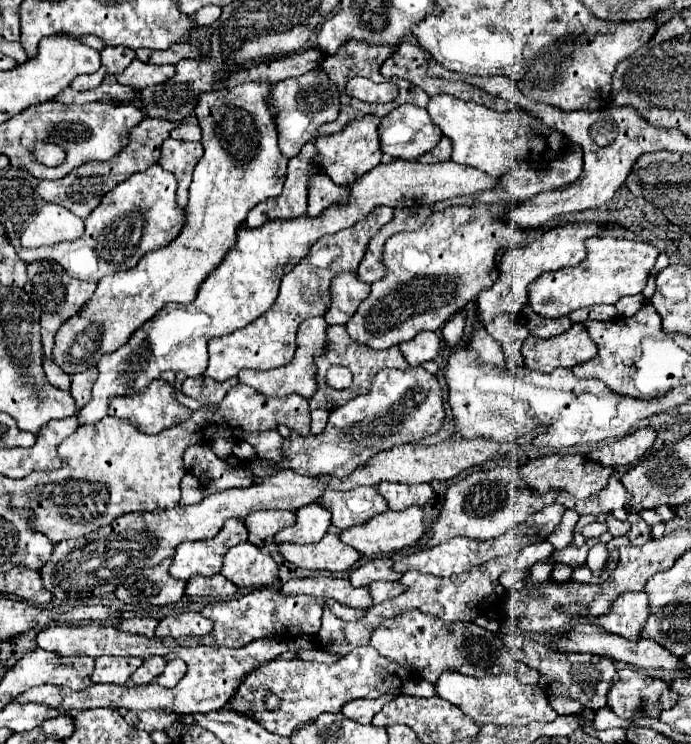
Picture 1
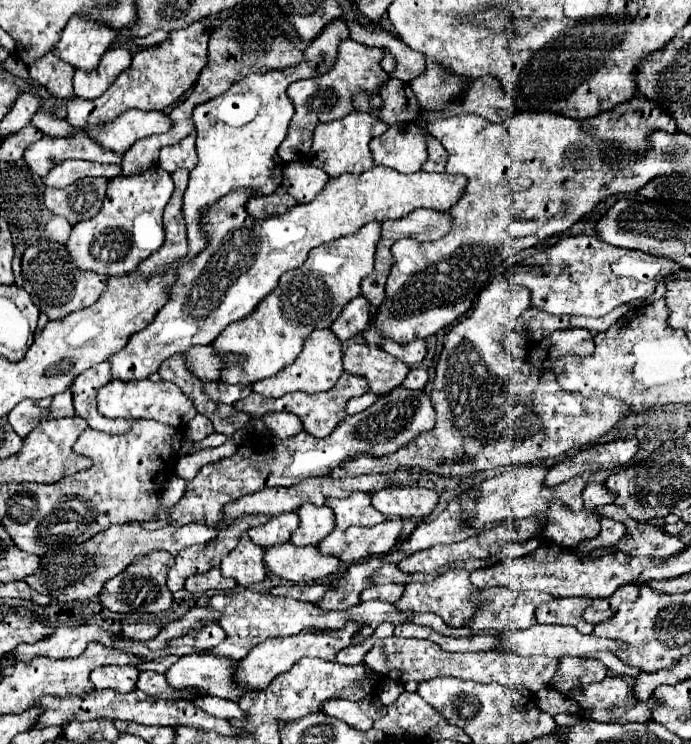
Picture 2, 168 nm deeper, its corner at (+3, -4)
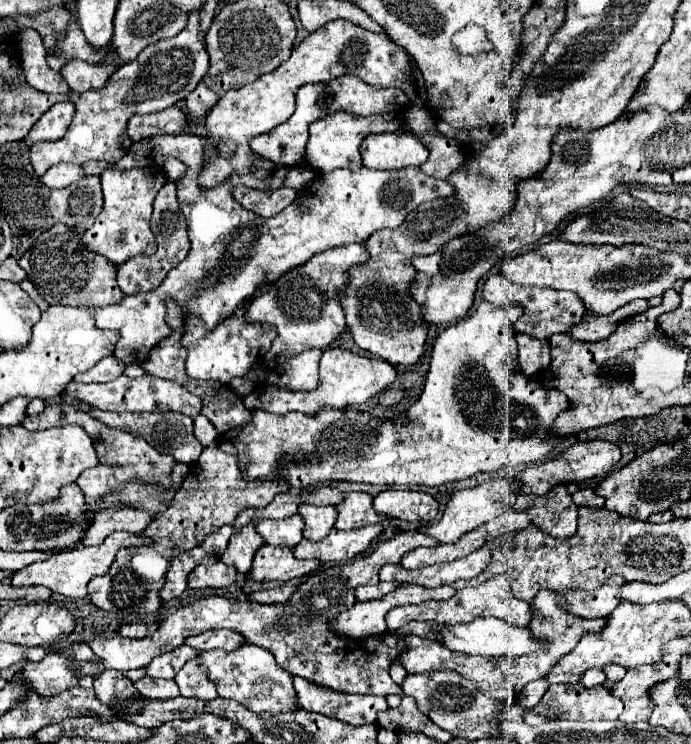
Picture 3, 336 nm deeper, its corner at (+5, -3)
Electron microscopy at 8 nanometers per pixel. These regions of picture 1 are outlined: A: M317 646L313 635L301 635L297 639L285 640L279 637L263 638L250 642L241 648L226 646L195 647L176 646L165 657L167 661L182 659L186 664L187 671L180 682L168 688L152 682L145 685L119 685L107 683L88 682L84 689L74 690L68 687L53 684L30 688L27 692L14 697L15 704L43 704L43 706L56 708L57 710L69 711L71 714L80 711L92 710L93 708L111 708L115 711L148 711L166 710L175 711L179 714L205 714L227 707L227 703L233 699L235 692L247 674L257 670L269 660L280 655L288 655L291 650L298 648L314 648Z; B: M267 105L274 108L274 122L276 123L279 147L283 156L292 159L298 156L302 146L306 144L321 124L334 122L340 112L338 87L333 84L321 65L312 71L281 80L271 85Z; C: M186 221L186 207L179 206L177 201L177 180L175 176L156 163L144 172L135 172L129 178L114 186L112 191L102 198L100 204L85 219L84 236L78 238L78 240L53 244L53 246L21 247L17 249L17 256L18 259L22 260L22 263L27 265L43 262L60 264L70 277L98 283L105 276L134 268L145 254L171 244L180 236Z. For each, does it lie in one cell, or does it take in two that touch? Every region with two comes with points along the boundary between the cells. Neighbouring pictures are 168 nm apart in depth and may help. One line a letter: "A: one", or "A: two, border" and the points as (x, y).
A: one
B: one
C: one

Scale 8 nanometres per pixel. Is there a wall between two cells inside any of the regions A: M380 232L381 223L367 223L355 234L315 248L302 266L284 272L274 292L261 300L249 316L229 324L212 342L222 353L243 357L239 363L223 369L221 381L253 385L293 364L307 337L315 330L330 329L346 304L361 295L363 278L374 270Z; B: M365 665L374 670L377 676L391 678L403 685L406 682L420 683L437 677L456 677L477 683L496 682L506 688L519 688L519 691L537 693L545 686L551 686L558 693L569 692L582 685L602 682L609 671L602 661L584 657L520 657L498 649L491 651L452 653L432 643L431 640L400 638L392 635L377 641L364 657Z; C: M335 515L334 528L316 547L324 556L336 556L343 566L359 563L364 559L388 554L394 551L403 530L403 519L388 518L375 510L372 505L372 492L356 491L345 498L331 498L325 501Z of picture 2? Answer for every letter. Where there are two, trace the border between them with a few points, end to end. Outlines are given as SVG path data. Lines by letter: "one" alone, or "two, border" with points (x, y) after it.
A: one
B: two, border (560, 657), (557, 670), (552, 675), (548, 684)
C: two, border (389, 518), (375, 525), (351, 526), (345, 529), (336, 527)

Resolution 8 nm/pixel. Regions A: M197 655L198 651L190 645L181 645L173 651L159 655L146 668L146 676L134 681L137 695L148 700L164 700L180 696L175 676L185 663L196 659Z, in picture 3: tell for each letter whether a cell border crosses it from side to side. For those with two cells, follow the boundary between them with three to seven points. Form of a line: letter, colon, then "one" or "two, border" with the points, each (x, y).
A: two, border (146, 676), (160, 677), (174, 678)

